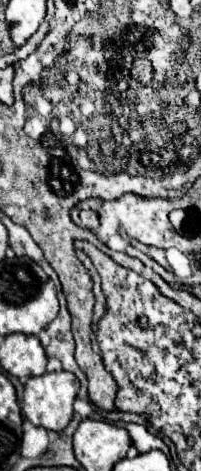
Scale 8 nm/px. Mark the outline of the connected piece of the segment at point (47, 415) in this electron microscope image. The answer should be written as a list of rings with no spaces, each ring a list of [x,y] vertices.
[[[50,372],[50,374],[42,374],[42,376],[32,376],[26,386],[24,386],[24,398],[22,398],[22,414],[28,422],[32,422],[34,426],[42,426],[46,430],[54,430],[54,432],[62,432],[68,422],[72,420],[72,404],[76,400],[76,392],[78,392],[78,378],[72,372]]]

